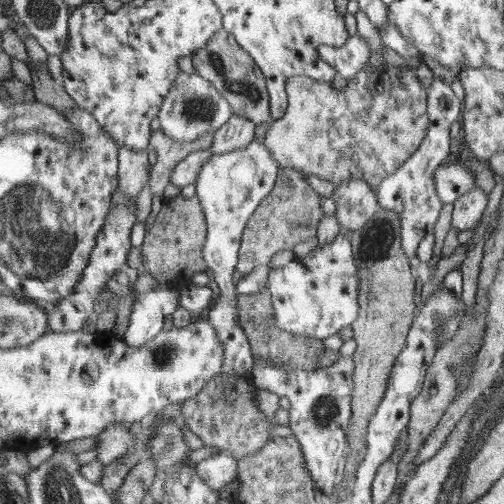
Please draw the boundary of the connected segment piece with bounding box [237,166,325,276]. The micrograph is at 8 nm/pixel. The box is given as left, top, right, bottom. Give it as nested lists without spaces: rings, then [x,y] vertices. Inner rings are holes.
[[[282,168],[278,182],[271,194],[259,205],[253,213],[244,237],[249,234],[249,246],[243,240],[240,247],[240,260],[237,266],[238,276],[248,275],[255,266],[265,264],[270,266],[273,256],[279,251],[291,252],[300,242],[306,242],[312,237],[318,237],[319,224],[325,216],[321,208],[321,196],[311,190],[300,171]]]

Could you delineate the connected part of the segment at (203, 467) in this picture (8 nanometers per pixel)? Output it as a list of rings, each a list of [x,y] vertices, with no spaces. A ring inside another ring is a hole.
[[[227,452],[203,459],[196,464],[196,467],[197,473],[205,479],[205,483],[218,494],[238,478],[237,458],[233,458]]]

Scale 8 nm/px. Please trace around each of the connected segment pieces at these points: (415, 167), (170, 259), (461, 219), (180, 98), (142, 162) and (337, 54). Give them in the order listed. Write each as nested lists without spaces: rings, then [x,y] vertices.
[[[433,77],[428,88],[428,114],[430,126],[428,136],[425,136],[424,143],[417,148],[408,160],[398,171],[393,172],[377,186],[376,201],[378,206],[385,210],[391,210],[399,218],[400,229],[400,248],[406,257],[413,259],[416,257],[416,249],[419,242],[427,232],[431,232],[442,202],[435,193],[433,176],[435,170],[448,161],[450,153],[449,127],[452,122],[457,121],[461,102],[454,96],[449,85],[442,79]]]
[[[178,194],[166,200],[155,224],[142,245],[142,265],[159,283],[174,283],[177,278],[181,280],[183,274],[189,278],[196,272],[209,270],[203,248],[208,238],[208,220],[200,198],[195,195],[191,198]]]
[[[475,187],[458,196],[453,202],[450,226],[457,231],[473,229],[481,220],[488,204],[488,194]]]
[[[181,71],[173,81],[158,119],[160,129],[167,137],[180,142],[194,142],[209,132],[219,132],[234,114],[230,102],[213,86],[213,82],[197,72],[187,74]]]
[[[120,146],[120,170],[118,176],[121,179],[121,194],[131,197],[129,203],[136,205],[136,198],[141,188],[149,182],[151,164],[149,164],[149,152],[147,149],[135,150]]]
[[[349,35],[345,46],[330,47],[323,45],[320,48],[320,54],[333,68],[346,80],[352,79],[369,62],[369,42],[363,36]]]

